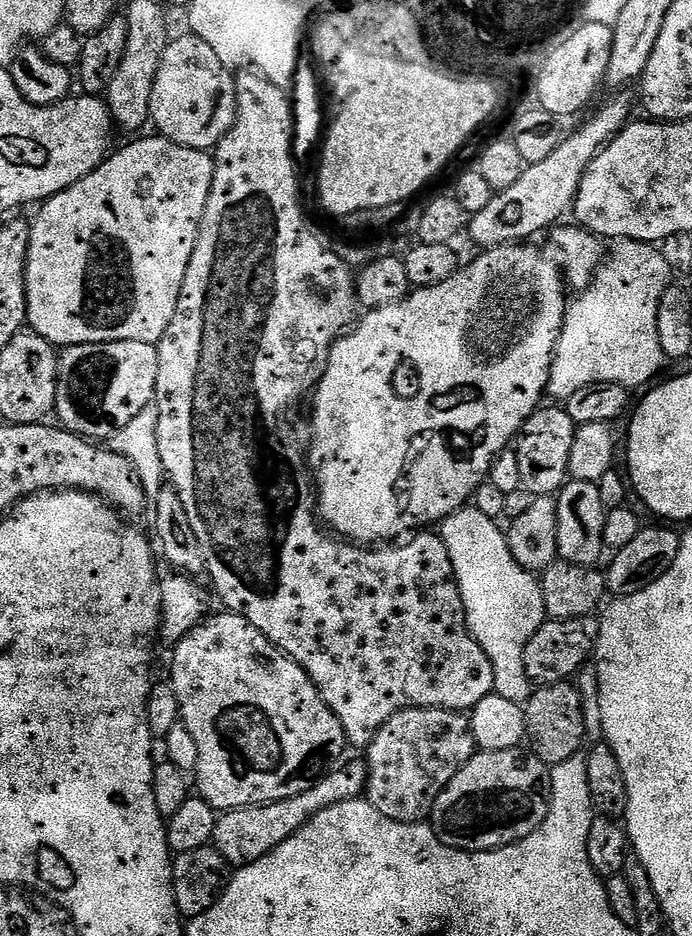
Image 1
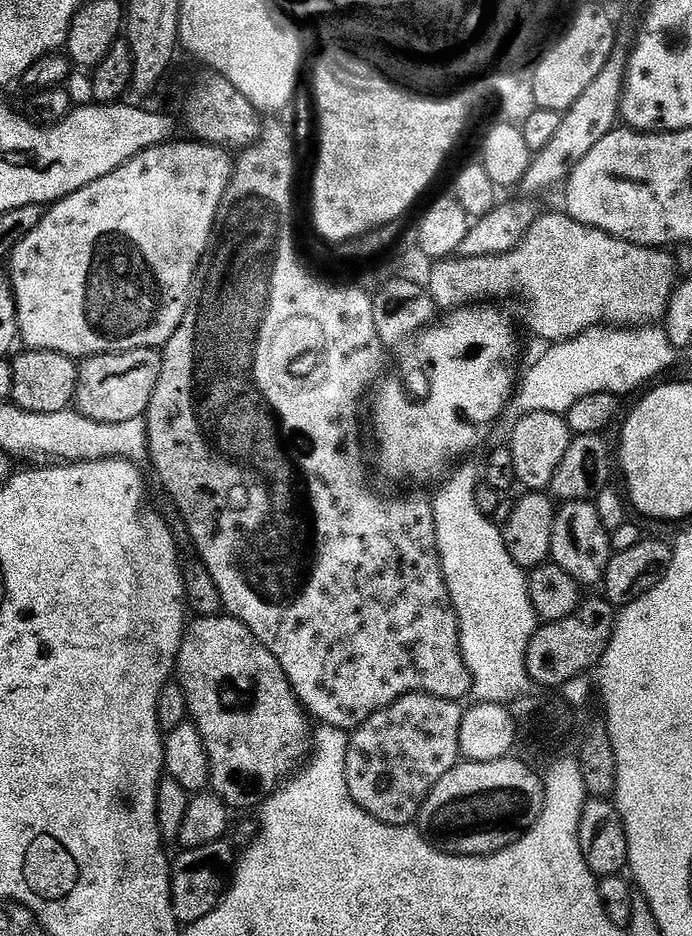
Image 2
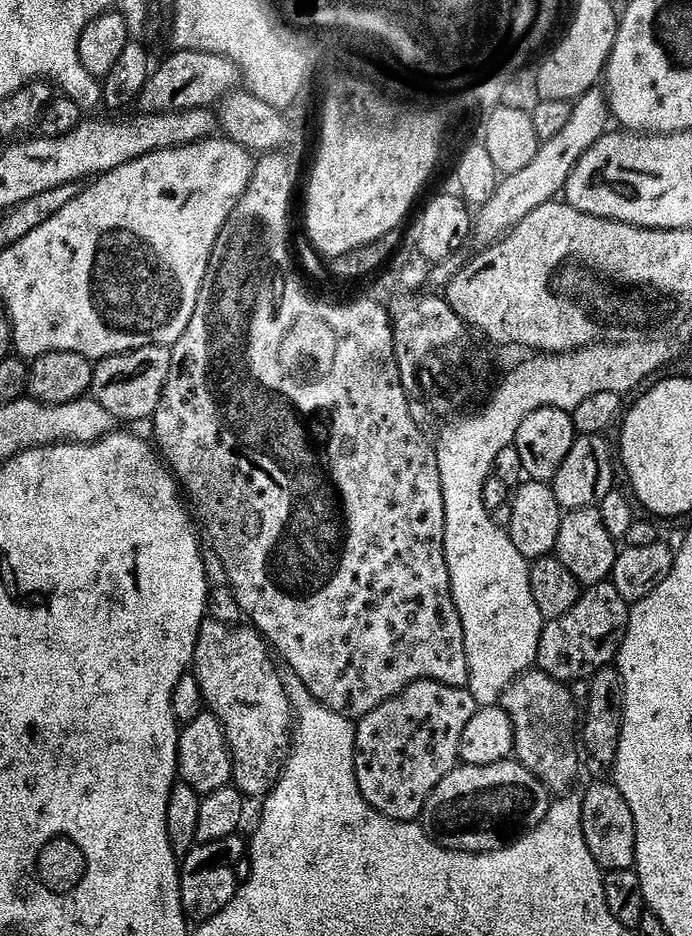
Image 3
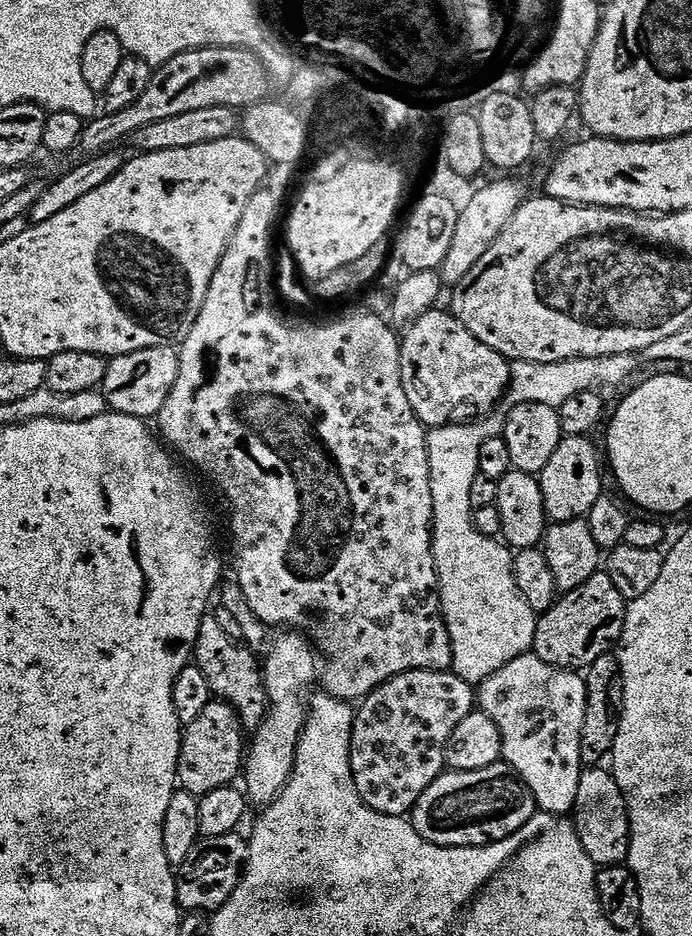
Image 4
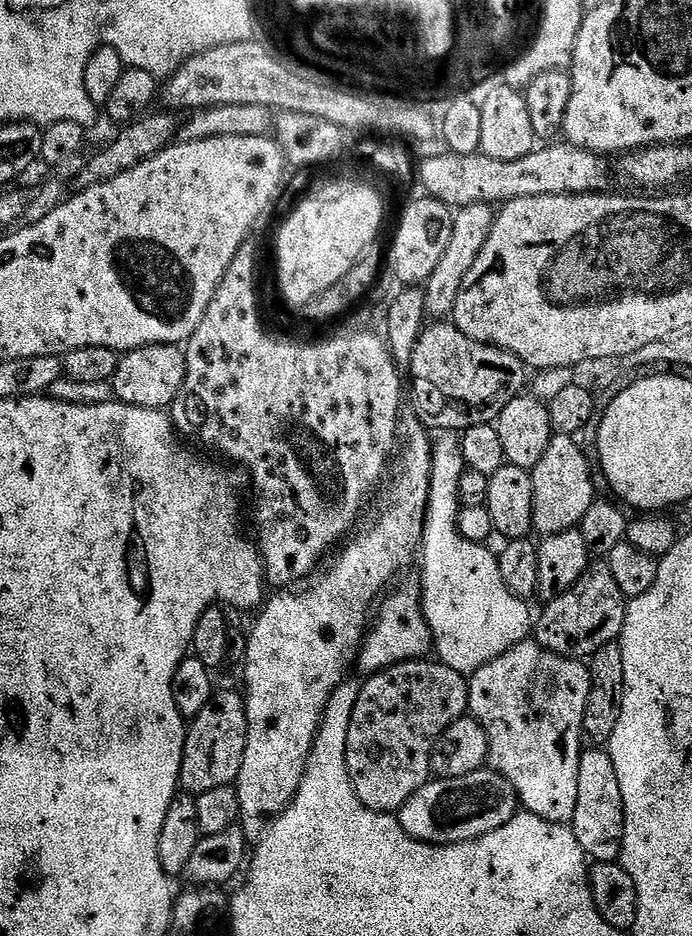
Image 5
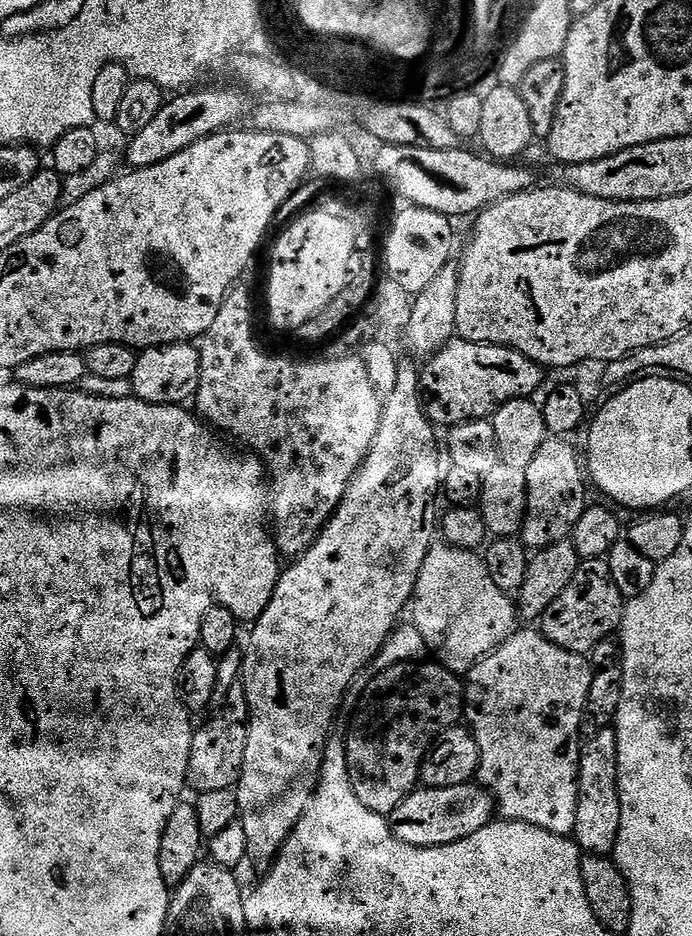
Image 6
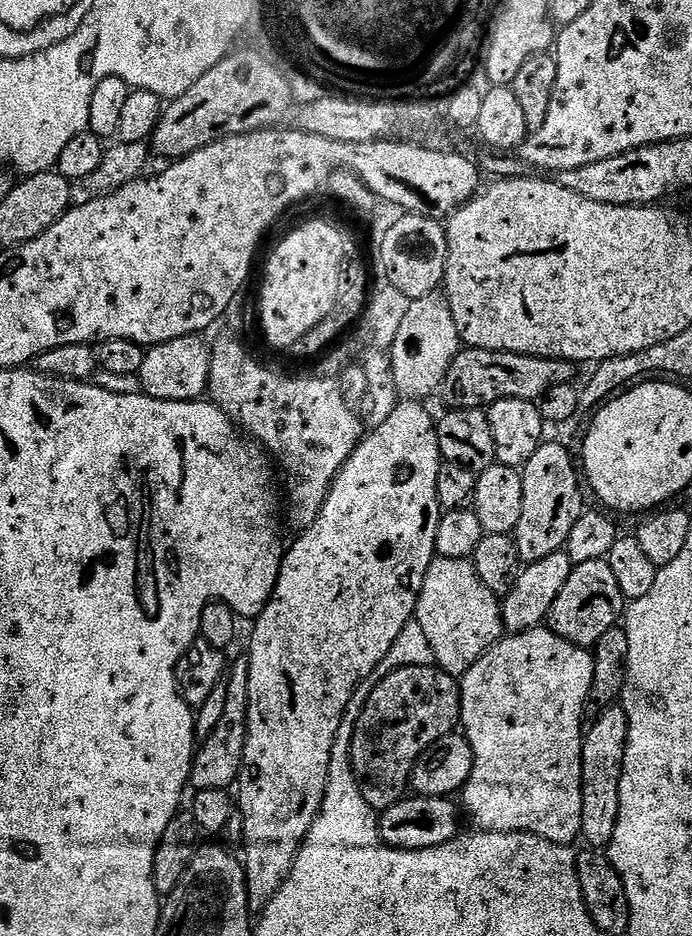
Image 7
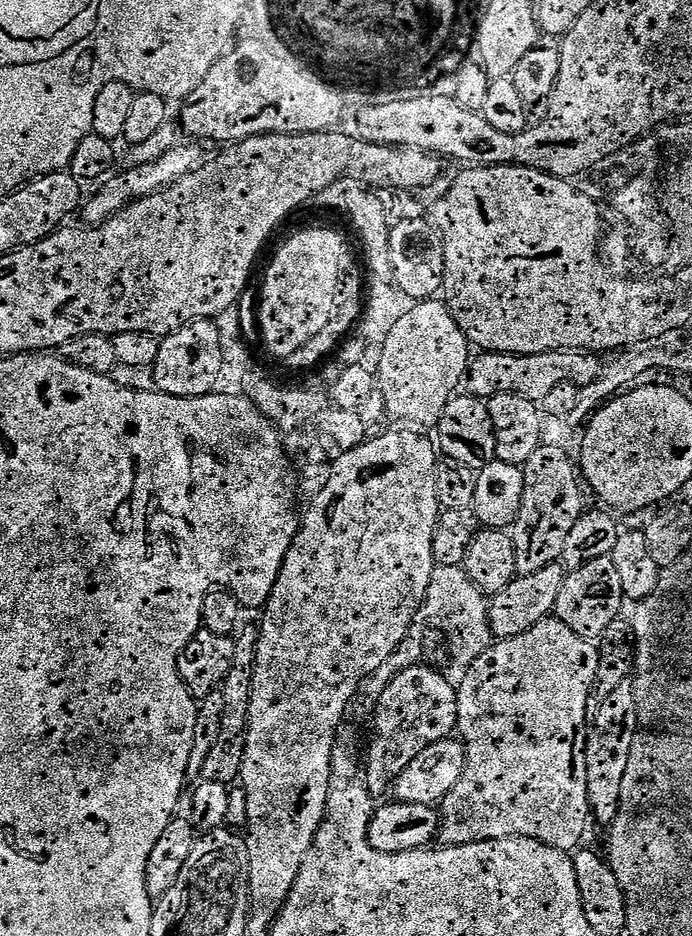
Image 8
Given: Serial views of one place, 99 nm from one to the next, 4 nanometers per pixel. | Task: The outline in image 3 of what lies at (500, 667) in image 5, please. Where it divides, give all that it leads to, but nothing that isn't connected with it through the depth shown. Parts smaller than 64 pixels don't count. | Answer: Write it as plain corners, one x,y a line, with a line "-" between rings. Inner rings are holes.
529,670
519,676
498,701
498,707
512,723
515,759
549,790
564,787
578,772
578,760
574,755
578,712
572,709
572,696
564,688
567,687
561,681
550,678
545,672

